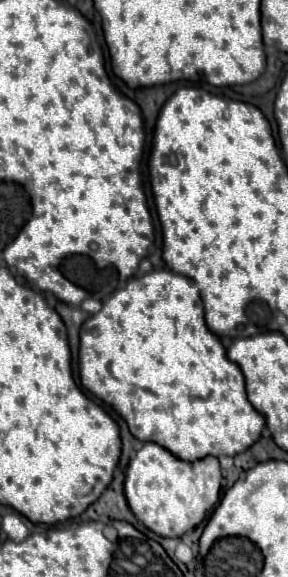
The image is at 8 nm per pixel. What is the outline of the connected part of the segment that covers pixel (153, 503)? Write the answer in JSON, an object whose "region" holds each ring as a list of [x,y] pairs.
{"region":[[[145,443],[137,451],[137,455],[131,459],[125,473],[125,497],[127,497],[129,509],[147,529],[151,529],[161,537],[181,537],[183,533],[199,525],[207,515],[207,511],[217,503],[219,487],[221,487],[221,469],[215,457],[205,457],[195,463],[185,463],[173,457],[167,449],[159,447],[157,443]]]}

